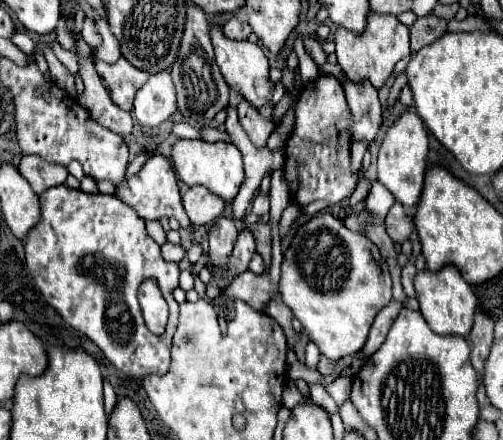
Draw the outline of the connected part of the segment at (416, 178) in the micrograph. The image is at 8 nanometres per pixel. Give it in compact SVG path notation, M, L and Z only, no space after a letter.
M403 112L385 132L379 148L379 180L403 206L415 206L423 186L423 174L427 168L429 140L425 124L415 112Z

